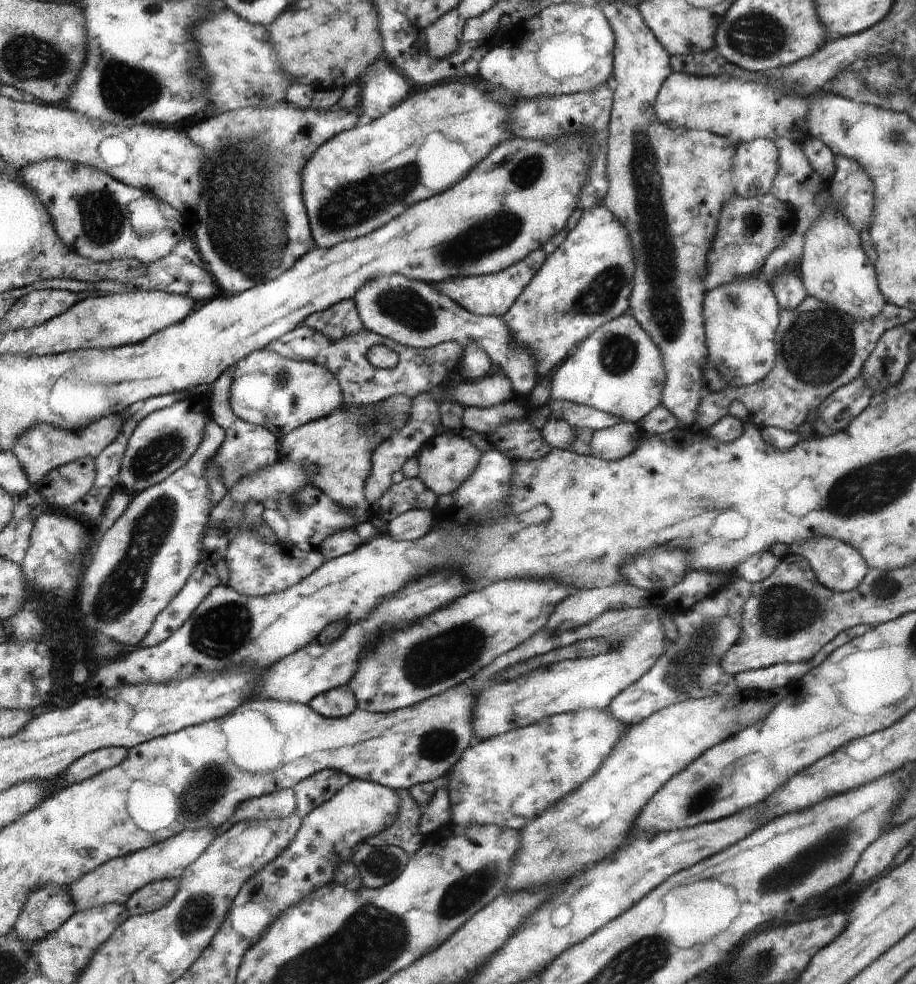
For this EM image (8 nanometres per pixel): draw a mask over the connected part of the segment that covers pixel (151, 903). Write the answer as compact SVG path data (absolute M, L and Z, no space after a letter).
M180 878L162 879L134 891L125 904L129 914L138 915L165 907L177 893L179 880Z

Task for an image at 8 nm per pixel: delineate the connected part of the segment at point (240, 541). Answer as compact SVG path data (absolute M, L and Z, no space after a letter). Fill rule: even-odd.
M247 500L243 506L245 517L240 532L234 534L232 540L232 589L249 597L261 597L277 593L298 584L309 577L325 561L319 549L310 552L300 550L294 543L269 545L257 534L265 511L262 503ZM242 550L248 554L242 556Z

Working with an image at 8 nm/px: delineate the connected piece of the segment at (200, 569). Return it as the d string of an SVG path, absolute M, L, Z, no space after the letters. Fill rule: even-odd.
M200 564L191 572L184 588L172 598L168 606L157 614L148 636L142 640L140 646L153 647L166 640L173 632L182 626L198 605L219 584L215 565Z

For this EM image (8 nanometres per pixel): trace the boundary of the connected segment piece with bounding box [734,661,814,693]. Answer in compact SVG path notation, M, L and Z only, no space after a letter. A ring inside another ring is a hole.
M810 661L778 663L763 669L754 669L735 674L734 680L741 693L746 690L771 692L791 681L800 680L812 667Z

